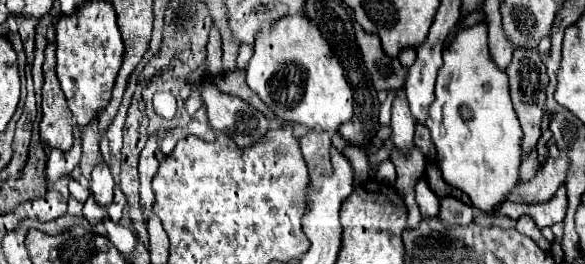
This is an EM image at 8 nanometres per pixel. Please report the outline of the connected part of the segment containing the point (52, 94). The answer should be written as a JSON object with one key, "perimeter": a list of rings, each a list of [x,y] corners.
{"perimeter":[[[49,28],[47,32],[49,46],[45,50],[45,84],[43,84],[43,120],[39,124],[41,142],[47,148],[59,148],[63,152],[73,146],[73,118],[67,108],[65,96],[59,88],[59,80],[55,76],[55,32]]]}

